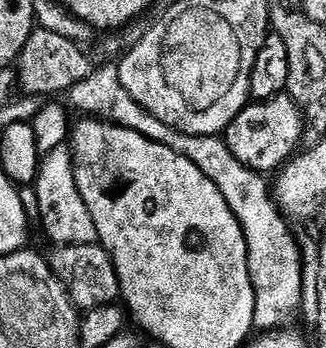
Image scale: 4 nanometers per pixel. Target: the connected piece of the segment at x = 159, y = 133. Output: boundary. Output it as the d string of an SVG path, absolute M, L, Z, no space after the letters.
M99 66L84 81L72 85L72 89L66 92L65 106L71 112L83 111L83 116L97 117L107 123L115 123L117 127L132 129L154 143L180 153L180 157L188 157L188 161L192 161L192 165L196 165L196 169L200 169L200 173L204 173L204 177L208 177L208 181L212 181L212 185L224 193L224 201L228 201L228 209L236 213L236 221L240 221L248 245L248 269L256 297L255 328L263 332L285 328L289 324L286 322L302 307L302 251L291 224L278 210L271 184L266 184L267 176L261 171L248 169L244 161L236 161L225 138L217 135L189 135L164 125L164 121L132 101L128 89L120 85L121 76L117 66Z

